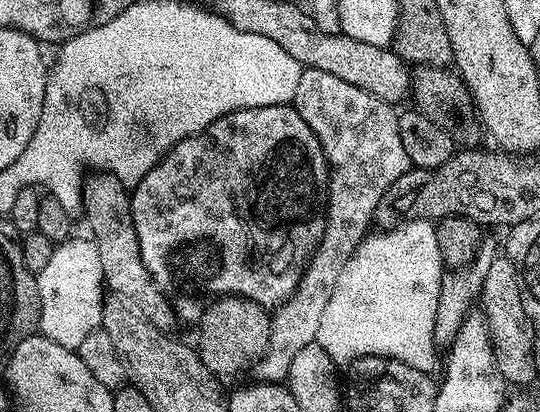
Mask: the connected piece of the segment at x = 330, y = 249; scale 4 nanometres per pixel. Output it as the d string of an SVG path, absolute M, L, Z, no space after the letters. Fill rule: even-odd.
M306 68L299 78L299 87L295 90L295 98L291 102L298 114L311 126L311 130L319 138L323 146L325 163L329 173L329 202L327 205L327 223L321 245L309 257L305 265L305 273L295 293L287 303L280 305L271 316L271 338L269 345L260 360L253 365L251 372L261 382L281 382L289 375L289 367L295 354L308 344L314 343L319 330L319 322L323 322L323 310L327 310L327 302L339 282L339 274L352 258L354 250L361 245L373 224L373 215L379 206L379 198L387 194L391 187L411 165L407 158L407 150L403 150L403 142L399 139L398 113L394 105L380 100L375 94L361 90L348 82L343 82L332 74L321 69Z

